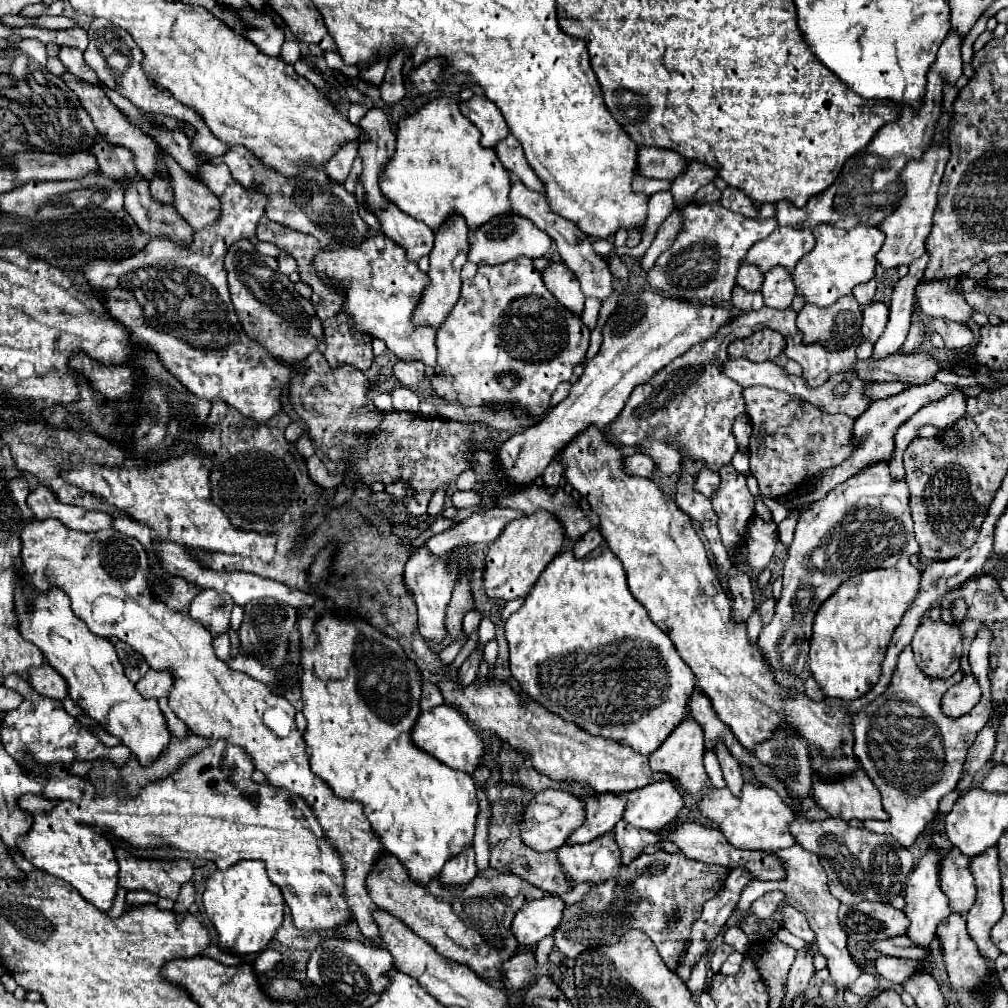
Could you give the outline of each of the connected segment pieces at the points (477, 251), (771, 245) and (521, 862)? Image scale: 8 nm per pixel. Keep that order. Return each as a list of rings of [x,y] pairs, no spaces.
[[[507,214],[507,216],[497,216],[489,222],[485,222],[483,226],[479,226],[477,230],[471,232],[469,236],[469,260],[479,264],[501,264],[501,262],[509,262],[517,256],[527,256],[527,258],[541,258],[549,252],[551,248],[551,238],[541,232],[529,218],[523,218],[519,214]]]
[[[775,228],[767,238],[753,244],[747,252],[747,260],[741,264],[753,264],[761,274],[769,272],[775,266],[783,266],[787,272],[793,272],[797,260],[813,248],[811,230],[795,228]]]
[[[489,782],[485,786],[487,798],[491,800],[493,806],[493,816],[491,816],[491,824],[489,824],[489,842],[491,842],[491,866],[497,870],[511,870],[513,874],[521,876],[523,880],[531,882],[533,886],[541,888],[547,894],[565,894],[571,890],[571,884],[565,876],[565,870],[561,866],[561,862],[557,860],[555,850],[549,852],[537,852],[533,848],[529,848],[519,834],[519,800],[525,798],[523,788],[515,782]]]

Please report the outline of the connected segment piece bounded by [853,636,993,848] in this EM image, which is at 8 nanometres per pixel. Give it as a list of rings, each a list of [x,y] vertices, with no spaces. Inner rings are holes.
[[[979,636],[973,640],[971,650],[969,650],[969,662],[971,662],[971,670],[983,690],[981,702],[965,716],[961,718],[947,718],[941,708],[941,696],[947,692],[949,686],[957,684],[963,678],[963,672],[959,670],[957,674],[953,674],[947,680],[939,680],[939,678],[931,678],[925,672],[921,672],[921,668],[915,664],[913,660],[913,650],[911,646],[905,646],[897,668],[893,672],[893,678],[887,686],[887,690],[875,698],[869,706],[865,706],[861,712],[857,712],[853,716],[853,734],[855,734],[855,756],[859,760],[859,764],[863,766],[863,770],[867,772],[867,776],[871,778],[871,782],[879,788],[881,798],[883,798],[883,808],[889,814],[887,822],[879,822],[879,820],[865,820],[865,828],[875,832],[875,834],[889,834],[893,836],[901,848],[909,848],[917,836],[923,832],[923,828],[927,826],[927,822],[931,822],[937,814],[937,804],[939,800],[947,794],[953,792],[961,772],[963,772],[963,764],[967,758],[967,750],[973,744],[977,732],[983,728],[985,720],[989,718],[989,712],[993,710],[991,704],[991,684],[989,684],[989,636]]]

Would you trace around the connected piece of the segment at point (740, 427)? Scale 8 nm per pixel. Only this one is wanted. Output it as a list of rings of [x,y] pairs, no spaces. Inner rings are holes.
[[[741,416],[737,418],[737,422],[733,424],[733,434],[737,438],[737,444],[739,444],[739,450],[747,452],[747,444],[749,444],[749,438],[751,438],[751,422],[749,422],[749,416]]]

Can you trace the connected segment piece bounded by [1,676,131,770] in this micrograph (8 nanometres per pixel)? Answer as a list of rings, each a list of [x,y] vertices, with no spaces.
[[[17,676],[5,678],[5,686],[21,692],[21,696],[23,696],[21,706],[13,712],[7,712],[1,722],[3,746],[19,764],[35,762],[39,766],[51,766],[51,764],[69,764],[75,760],[95,760],[99,756],[104,756],[111,760],[118,770],[121,766],[126,765],[131,754],[130,750],[122,744],[114,747],[105,746],[77,718],[73,718],[65,712],[63,702],[41,696],[39,692],[29,688],[29,684],[19,680]]]

